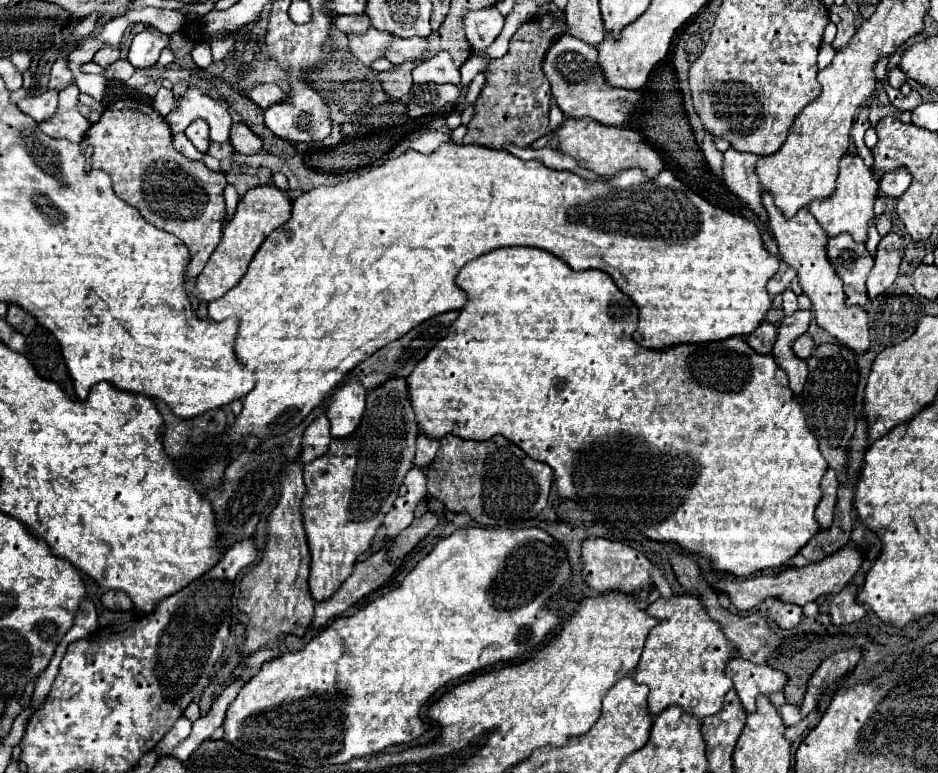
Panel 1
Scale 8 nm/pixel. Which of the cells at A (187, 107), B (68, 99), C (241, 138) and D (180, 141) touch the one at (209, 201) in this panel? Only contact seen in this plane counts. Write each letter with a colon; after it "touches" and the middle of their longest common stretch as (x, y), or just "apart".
A: touches (169, 125)
B: touches (87, 131)
C: apart
D: touches (182, 153)

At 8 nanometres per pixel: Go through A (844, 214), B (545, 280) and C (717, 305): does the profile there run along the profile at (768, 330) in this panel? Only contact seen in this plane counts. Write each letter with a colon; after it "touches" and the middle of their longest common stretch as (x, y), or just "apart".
A: apart
B: touches (754, 349)
C: touches (755, 328)

